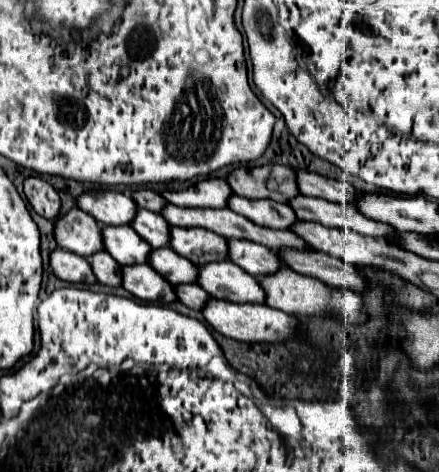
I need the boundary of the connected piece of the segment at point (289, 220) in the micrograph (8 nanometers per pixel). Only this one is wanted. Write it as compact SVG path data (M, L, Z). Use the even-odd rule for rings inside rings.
M232 196L228 208L264 228L290 230L298 222L298 216L288 204L280 204L274 200L248 200L242 196Z

